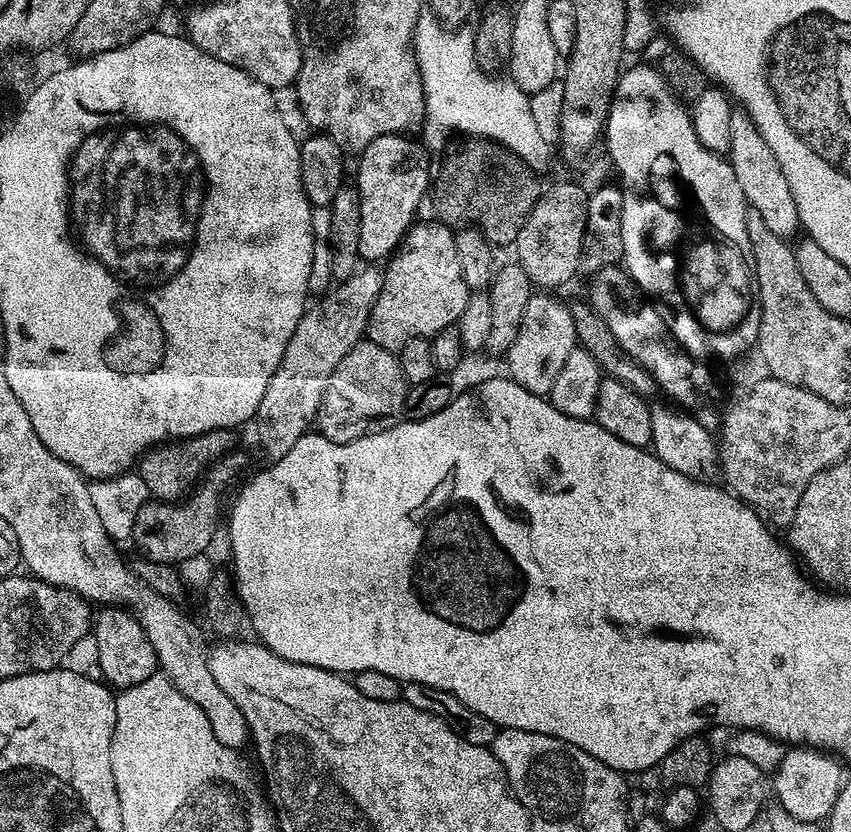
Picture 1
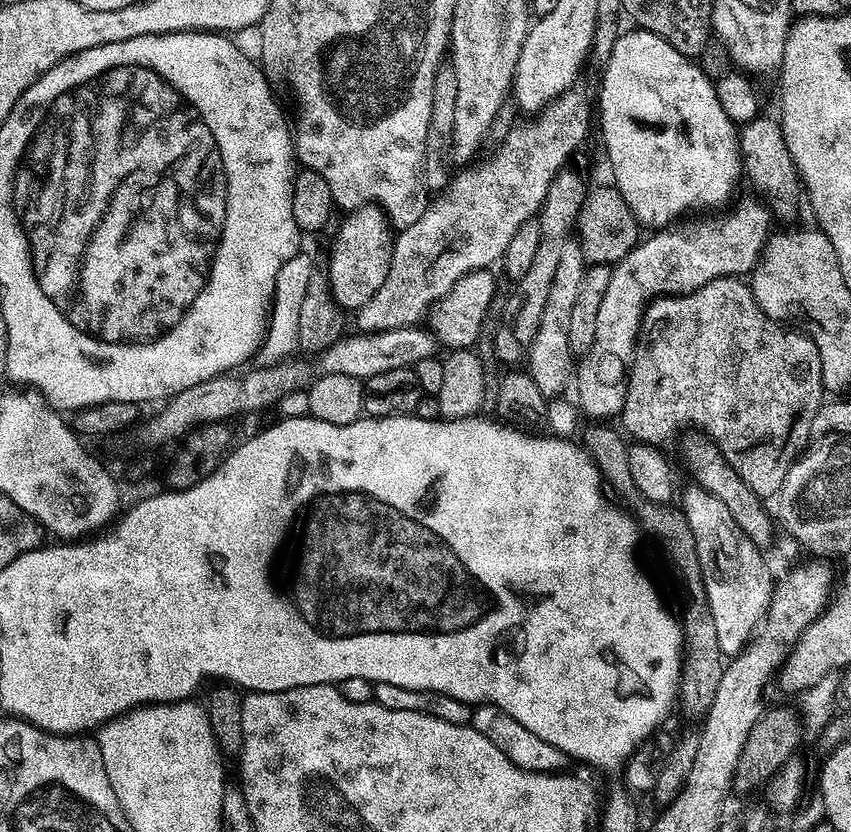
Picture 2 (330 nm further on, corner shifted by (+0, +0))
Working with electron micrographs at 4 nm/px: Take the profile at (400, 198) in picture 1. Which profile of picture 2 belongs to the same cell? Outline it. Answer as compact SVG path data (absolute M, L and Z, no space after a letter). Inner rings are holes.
M365 205L353 209L340 224L340 233L332 240L332 253L328 256L326 275L332 288L332 297L341 309L359 310L378 294L390 270L394 229L388 223L383 209Z

